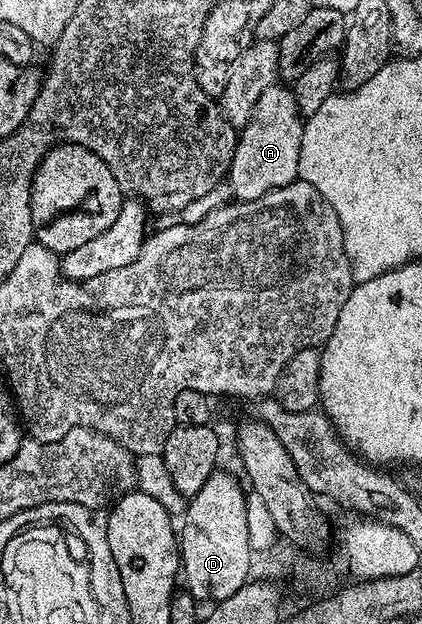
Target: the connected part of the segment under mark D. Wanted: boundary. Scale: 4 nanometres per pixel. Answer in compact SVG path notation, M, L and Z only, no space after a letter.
M212 474L206 484L189 501L180 526L178 541L182 578L186 590L198 602L229 599L251 577L254 552L249 544L246 508L248 496L239 482L222 474Z

